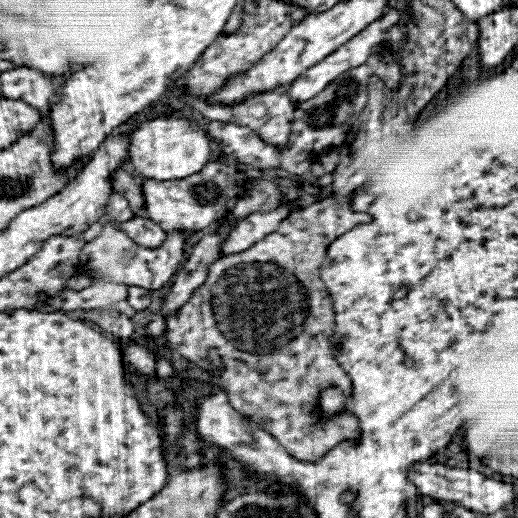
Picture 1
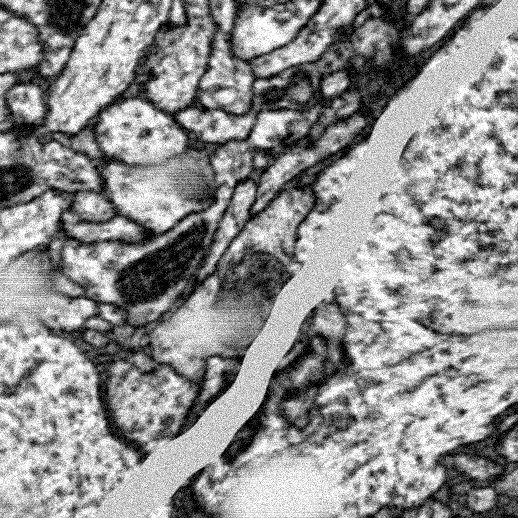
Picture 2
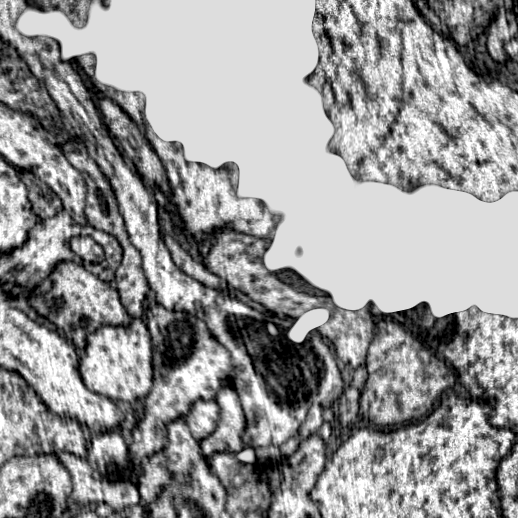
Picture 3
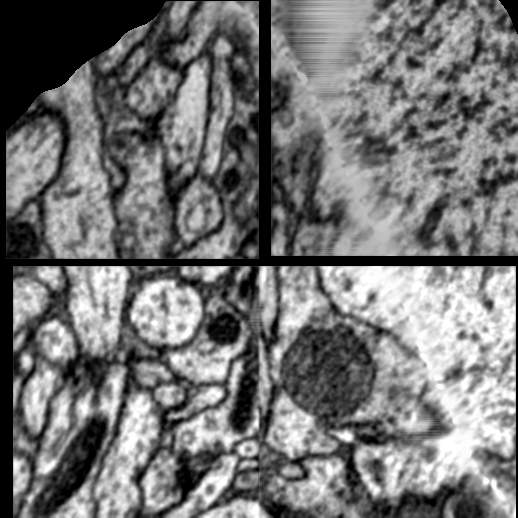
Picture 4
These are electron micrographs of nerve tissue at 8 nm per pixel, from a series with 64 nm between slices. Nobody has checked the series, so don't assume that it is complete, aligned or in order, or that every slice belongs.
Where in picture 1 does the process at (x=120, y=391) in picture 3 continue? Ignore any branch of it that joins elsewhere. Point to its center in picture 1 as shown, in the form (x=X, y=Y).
(x=163, y=149)

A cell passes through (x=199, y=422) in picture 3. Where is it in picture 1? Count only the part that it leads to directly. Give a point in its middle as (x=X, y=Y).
(x=117, y=209)

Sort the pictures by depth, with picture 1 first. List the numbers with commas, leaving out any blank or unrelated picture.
1, 4, 2, 3

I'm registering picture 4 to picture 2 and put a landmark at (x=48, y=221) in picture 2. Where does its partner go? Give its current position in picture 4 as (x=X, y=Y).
(x=146, y=432)

